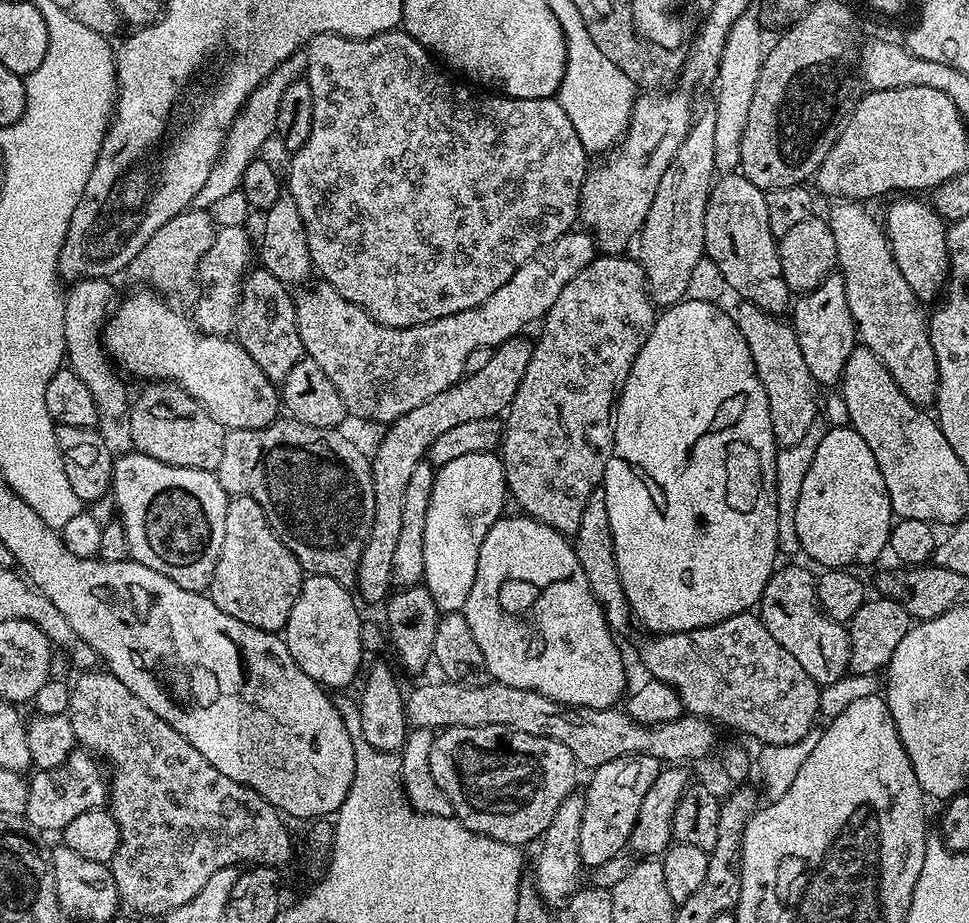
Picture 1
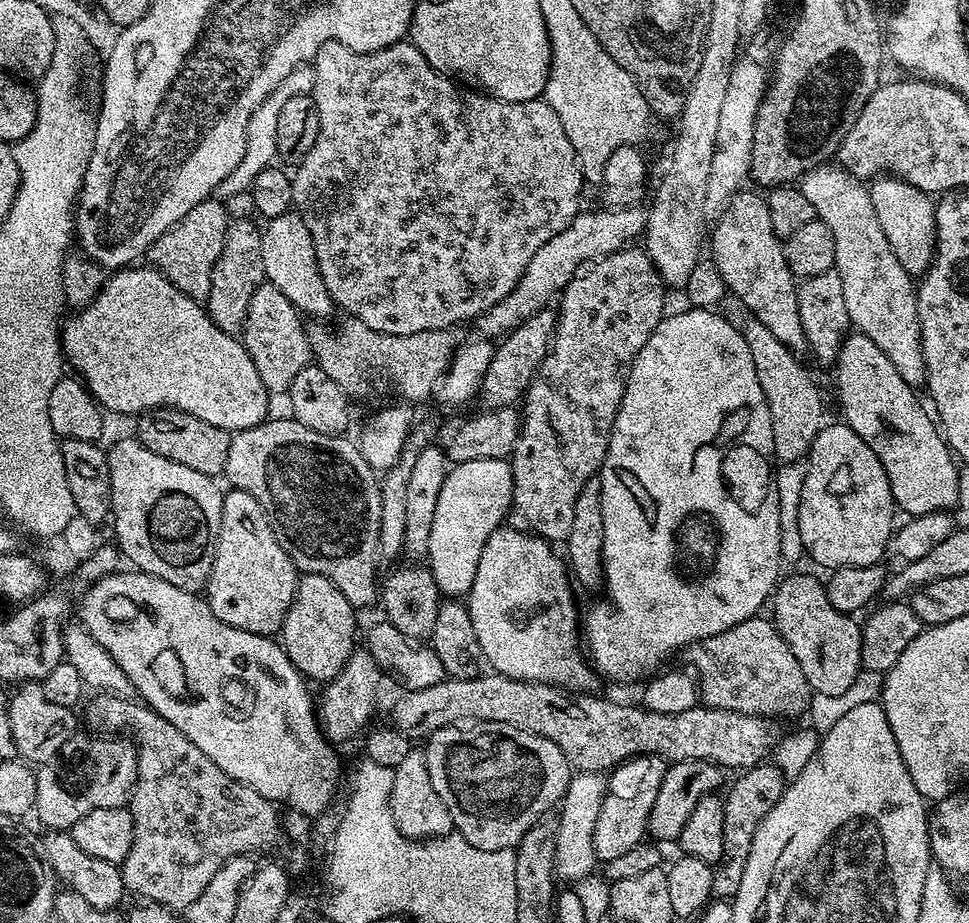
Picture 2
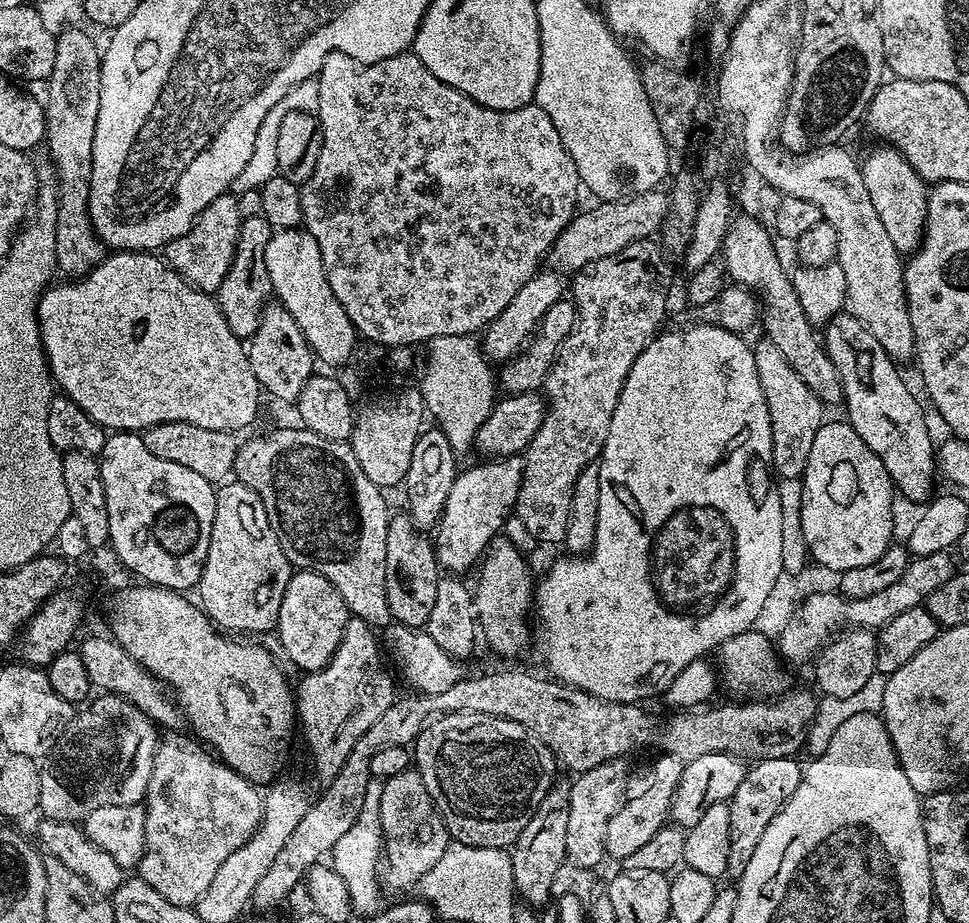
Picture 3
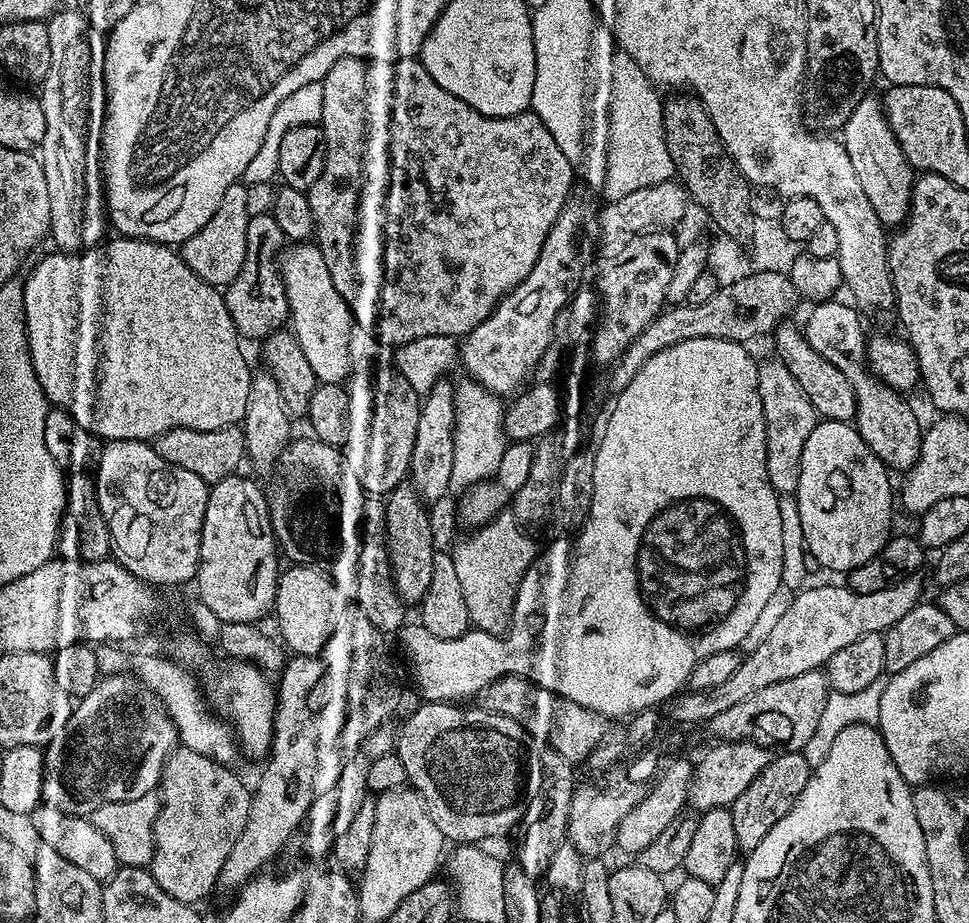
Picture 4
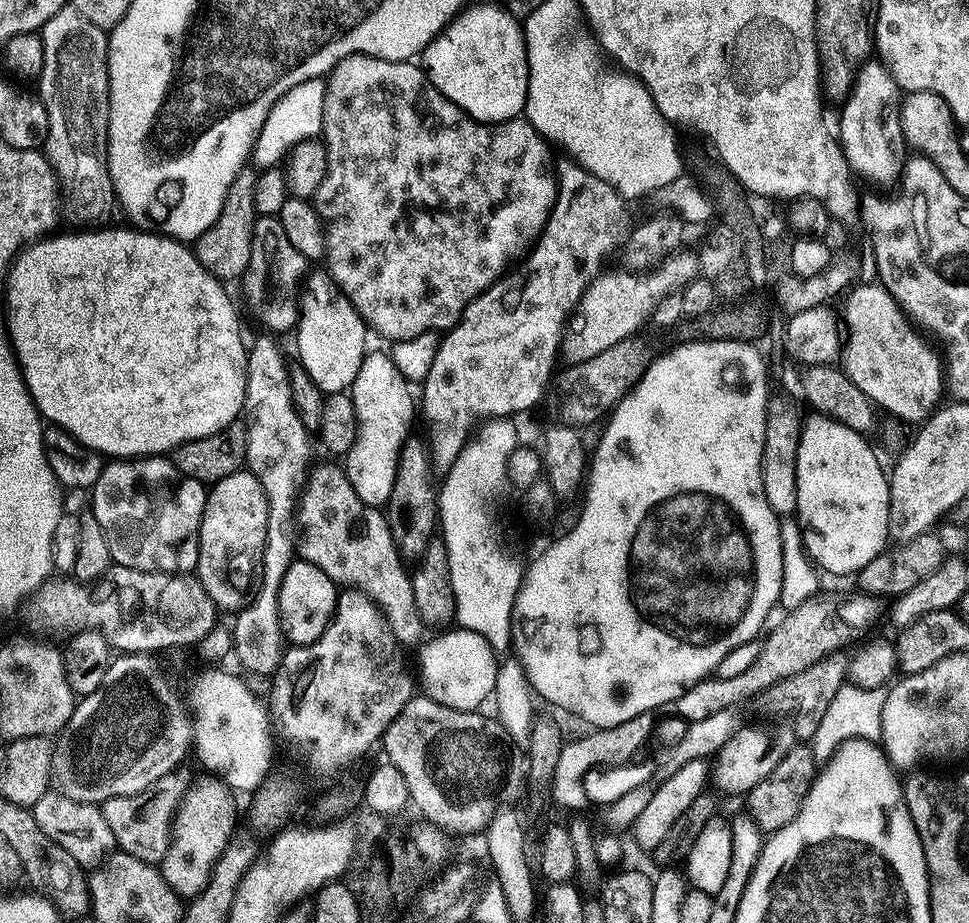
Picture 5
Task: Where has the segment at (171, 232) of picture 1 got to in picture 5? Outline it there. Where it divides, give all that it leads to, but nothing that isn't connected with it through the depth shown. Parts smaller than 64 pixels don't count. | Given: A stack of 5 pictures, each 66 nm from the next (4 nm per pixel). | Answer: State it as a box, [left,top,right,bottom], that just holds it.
[194,170,257,282]

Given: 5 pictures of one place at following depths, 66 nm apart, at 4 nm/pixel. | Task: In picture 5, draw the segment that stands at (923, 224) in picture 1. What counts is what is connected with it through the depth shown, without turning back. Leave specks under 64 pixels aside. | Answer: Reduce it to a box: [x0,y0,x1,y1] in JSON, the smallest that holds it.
[838,63,906,185]

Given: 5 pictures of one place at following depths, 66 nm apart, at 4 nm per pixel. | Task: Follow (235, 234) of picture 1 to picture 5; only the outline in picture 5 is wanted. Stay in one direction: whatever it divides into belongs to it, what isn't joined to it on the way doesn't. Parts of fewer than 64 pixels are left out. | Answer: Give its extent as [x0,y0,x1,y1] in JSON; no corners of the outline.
[242,215,306,333]

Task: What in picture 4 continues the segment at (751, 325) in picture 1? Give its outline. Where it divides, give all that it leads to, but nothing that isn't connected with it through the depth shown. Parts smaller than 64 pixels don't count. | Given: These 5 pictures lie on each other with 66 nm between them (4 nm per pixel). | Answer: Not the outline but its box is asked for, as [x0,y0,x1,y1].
[758,358,818,494]

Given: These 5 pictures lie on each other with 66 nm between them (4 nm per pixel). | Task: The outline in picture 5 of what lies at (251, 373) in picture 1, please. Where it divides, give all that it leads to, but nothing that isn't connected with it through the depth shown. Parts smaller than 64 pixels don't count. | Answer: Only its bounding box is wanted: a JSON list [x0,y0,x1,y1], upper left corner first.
[6,226,248,458]

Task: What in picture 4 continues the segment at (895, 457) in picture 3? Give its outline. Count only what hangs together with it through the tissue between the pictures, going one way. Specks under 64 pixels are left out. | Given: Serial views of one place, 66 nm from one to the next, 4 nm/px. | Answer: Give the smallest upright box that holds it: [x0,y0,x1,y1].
[802,298,924,472]

